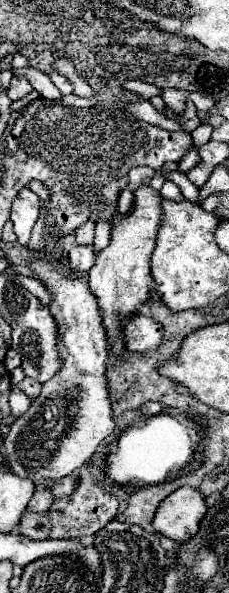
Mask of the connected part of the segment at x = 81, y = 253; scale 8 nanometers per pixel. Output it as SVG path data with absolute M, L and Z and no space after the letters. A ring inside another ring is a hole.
M75 245L71 251L69 251L69 265L73 267L73 271L77 273L85 273L89 271L93 265L95 265L95 245Z

